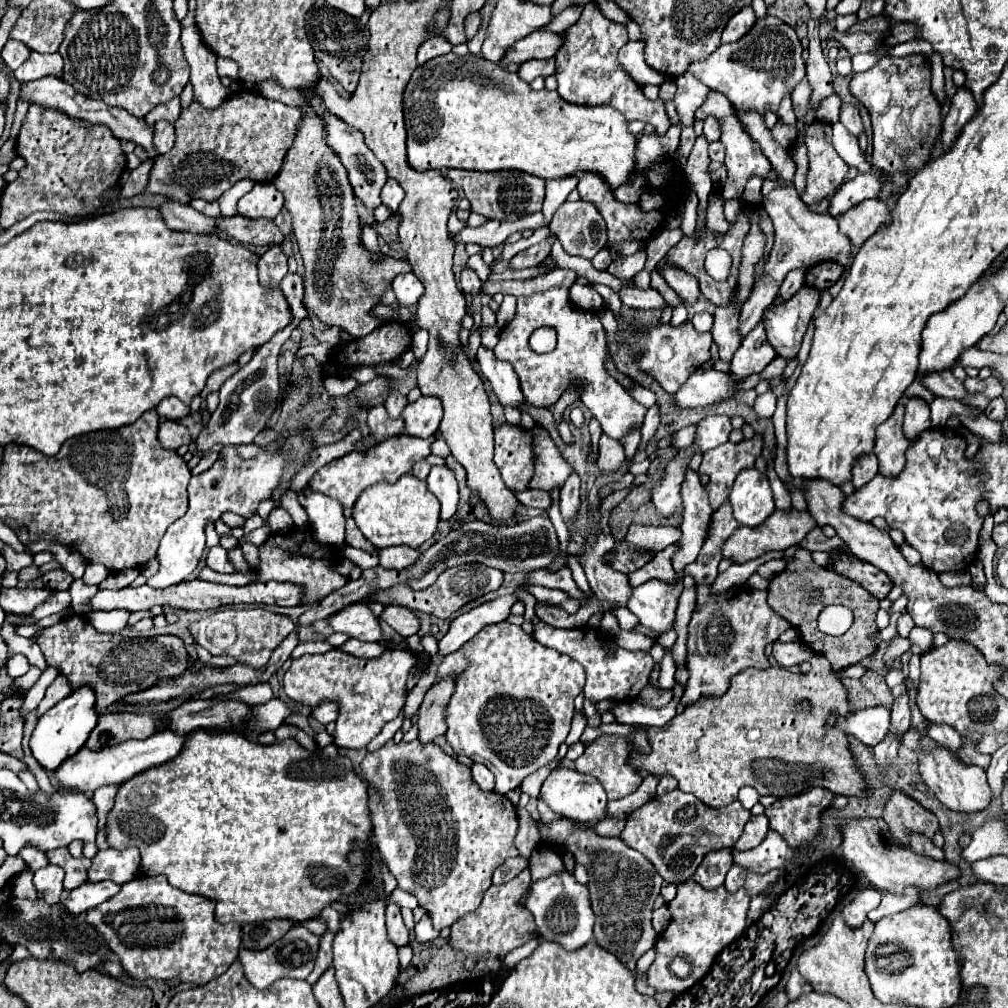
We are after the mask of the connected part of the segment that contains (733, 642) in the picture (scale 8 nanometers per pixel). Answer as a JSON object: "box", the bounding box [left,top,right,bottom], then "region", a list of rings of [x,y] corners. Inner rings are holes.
{"box":[681,585,791,705],"region":[[[697,585],[697,609],[689,621],[689,655],[687,655],[687,687],[681,697],[683,705],[695,703],[703,695],[719,695],[727,689],[729,677],[735,673],[757,667],[767,669],[765,645],[775,641],[791,625],[783,621],[767,605],[763,589],[731,587],[723,593],[711,593],[711,585]]]}

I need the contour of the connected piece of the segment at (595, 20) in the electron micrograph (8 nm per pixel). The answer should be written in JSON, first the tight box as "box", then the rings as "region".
{"box":[557,1,671,135],"region":[[[591,1],[583,7],[583,13],[575,25],[567,29],[567,39],[557,53],[557,81],[559,95],[577,105],[611,105],[625,115],[627,121],[639,119],[655,125],[657,135],[665,135],[671,127],[669,115],[661,99],[649,101],[643,97],[641,87],[623,73],[617,63],[617,51],[627,43],[627,29],[621,23],[607,19],[599,7]]]}

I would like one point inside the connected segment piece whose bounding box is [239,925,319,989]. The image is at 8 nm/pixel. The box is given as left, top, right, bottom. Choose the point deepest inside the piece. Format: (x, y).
(292, 956)

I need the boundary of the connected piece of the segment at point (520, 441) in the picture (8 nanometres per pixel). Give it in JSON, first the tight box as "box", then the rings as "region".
{"box":[495,423,535,491],"region":[[[501,423],[495,427],[495,463],[511,491],[525,491],[535,473],[531,431]]]}

